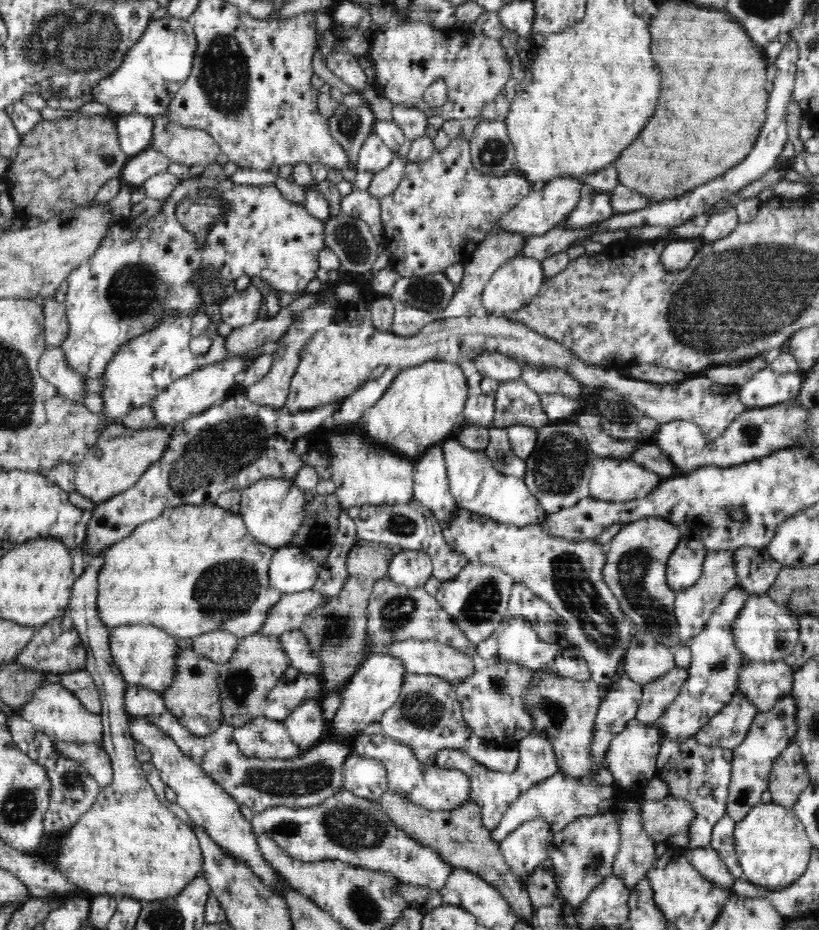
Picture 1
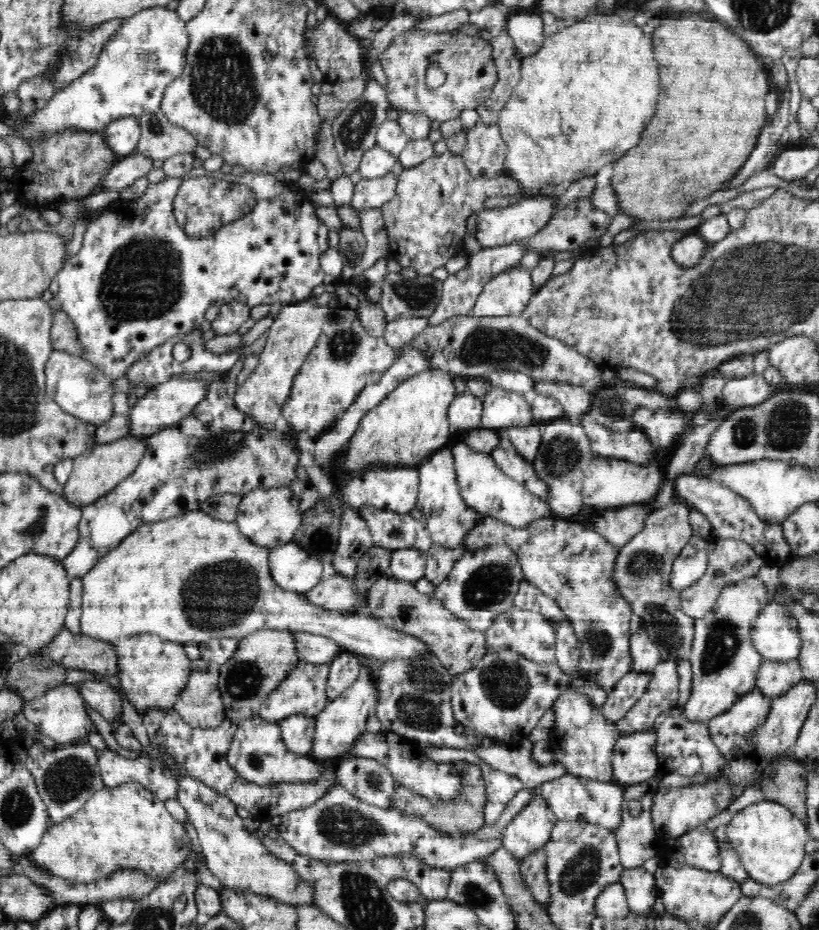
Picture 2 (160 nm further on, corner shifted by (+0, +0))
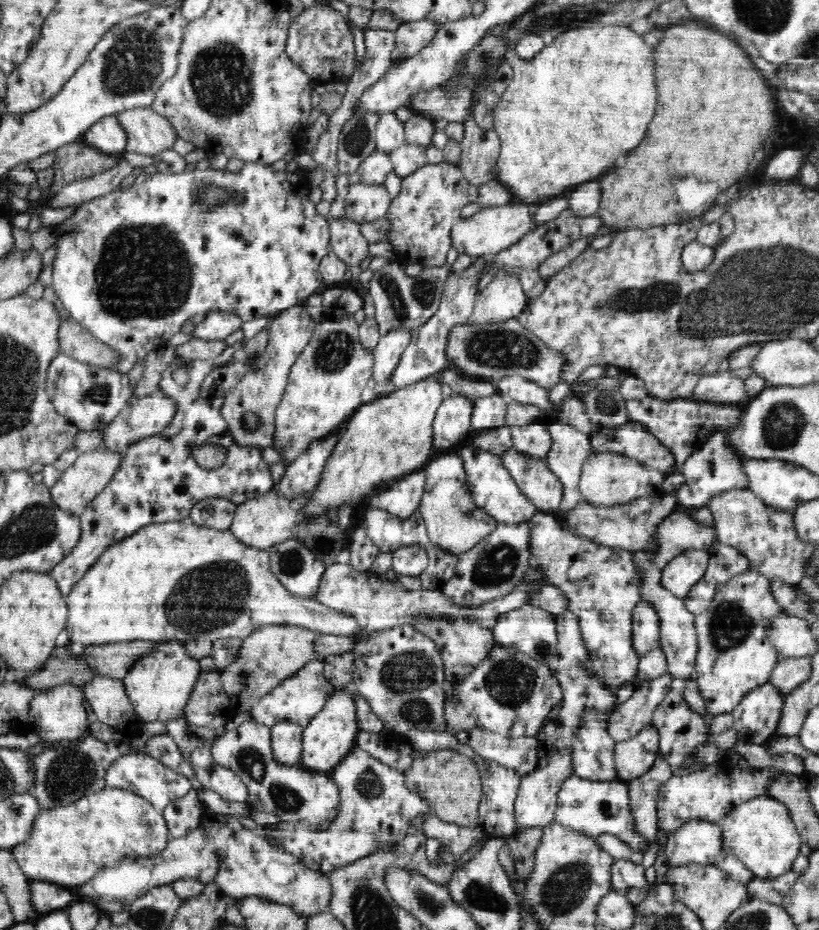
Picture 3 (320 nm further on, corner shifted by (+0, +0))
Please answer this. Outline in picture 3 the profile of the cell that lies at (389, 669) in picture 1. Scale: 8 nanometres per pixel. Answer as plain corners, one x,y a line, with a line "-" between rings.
336,690
327,700
322,711
313,716
312,720
303,727
299,763
308,770
330,774
355,746
355,740
360,731
356,722
356,706
352,695
344,690

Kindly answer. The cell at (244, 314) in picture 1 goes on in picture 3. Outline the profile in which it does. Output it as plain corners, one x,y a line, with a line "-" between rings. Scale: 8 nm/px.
210,311
192,330
192,338
198,340
225,340
241,328
243,321
234,313

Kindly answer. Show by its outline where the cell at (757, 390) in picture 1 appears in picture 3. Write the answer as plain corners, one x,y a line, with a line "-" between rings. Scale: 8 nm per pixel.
729,369
706,375
696,383
692,400
716,403
717,405
744,405
752,396
746,394
745,381
730,373

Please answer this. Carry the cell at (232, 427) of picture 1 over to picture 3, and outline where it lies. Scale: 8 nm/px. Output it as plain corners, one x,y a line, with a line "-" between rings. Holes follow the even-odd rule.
198,358
194,361
178,361
176,369
177,365
186,370
188,375
183,387
172,379
172,369
162,374
158,383
159,390
175,400
174,420
159,434
131,444
110,484
81,512
78,544
50,573
65,597
106,548
140,528
191,516
195,514
197,505
205,499
224,498
238,506
272,491
275,482
262,459
262,448
236,445
221,411
212,408
210,398
198,396
201,382
214,367
213,362
-
204,444
224,446
227,451
224,464
214,469
198,466
190,450

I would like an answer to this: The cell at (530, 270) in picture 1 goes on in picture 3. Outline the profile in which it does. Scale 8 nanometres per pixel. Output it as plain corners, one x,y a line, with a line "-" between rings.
497,274
484,290
478,294
473,313
469,318
471,323
476,324
494,324
494,322
508,320
510,318
518,319
520,313
527,307
528,298
523,291
518,275

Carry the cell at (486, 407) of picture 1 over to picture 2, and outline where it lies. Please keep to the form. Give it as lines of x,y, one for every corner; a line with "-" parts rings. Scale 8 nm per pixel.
458,394
452,401
452,408
448,410
448,423
452,424
454,433
458,430
479,429
482,424
482,401
473,394

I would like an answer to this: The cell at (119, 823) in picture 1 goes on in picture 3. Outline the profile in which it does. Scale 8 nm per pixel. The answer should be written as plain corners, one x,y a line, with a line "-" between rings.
106,786
97,794
90,793
66,806
42,809
35,816
28,838
10,851
30,881
74,888
128,858
141,861
160,854
169,840
159,809
134,792

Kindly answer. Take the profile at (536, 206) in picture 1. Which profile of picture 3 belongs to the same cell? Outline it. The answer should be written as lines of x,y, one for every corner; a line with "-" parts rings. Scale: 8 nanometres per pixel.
526,202
516,203
516,206
482,207
473,216
456,221
451,232
451,246
458,254
468,254
472,258
497,255
531,233
535,227

